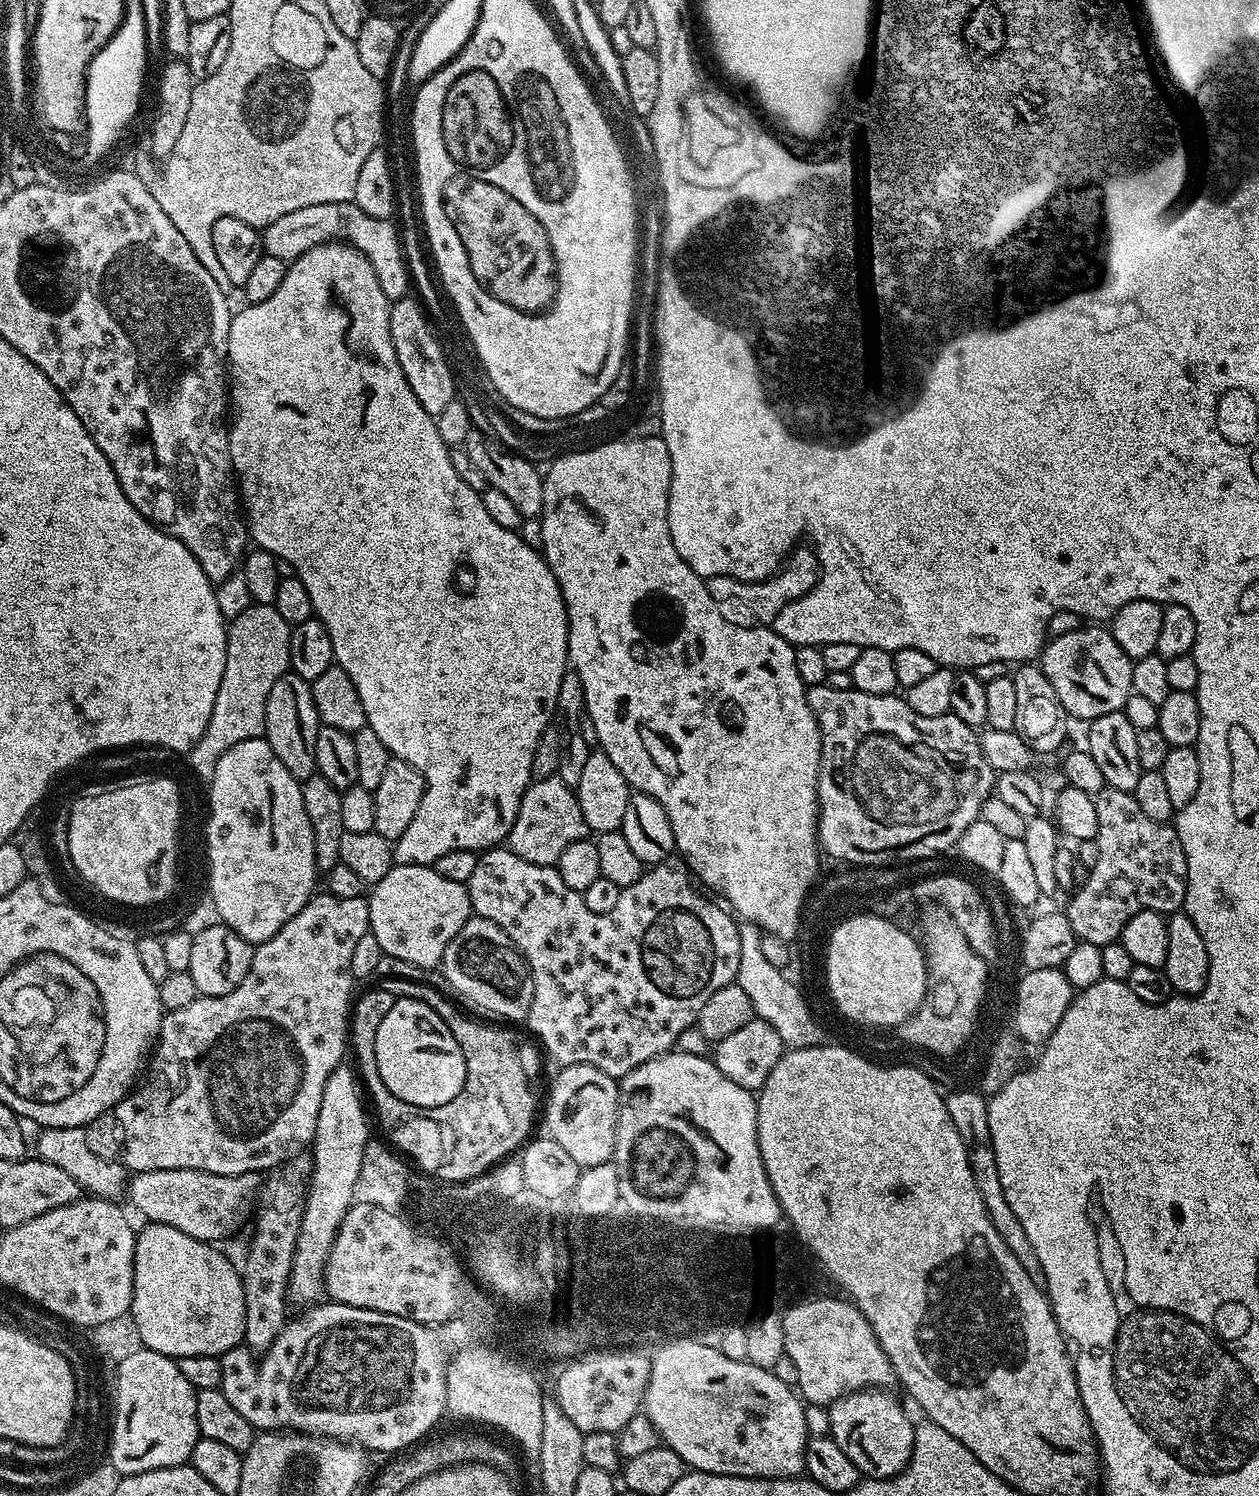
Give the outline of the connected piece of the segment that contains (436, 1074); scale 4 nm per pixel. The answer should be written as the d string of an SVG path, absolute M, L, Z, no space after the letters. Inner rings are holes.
M414 998L393 999L386 1018L378 1025L378 1038L374 1038L374 1062L378 1062L378 1074L382 1074L388 1095L410 1106L446 1106L466 1080L466 1058L462 1046L454 1042L450 1026L426 1002Z

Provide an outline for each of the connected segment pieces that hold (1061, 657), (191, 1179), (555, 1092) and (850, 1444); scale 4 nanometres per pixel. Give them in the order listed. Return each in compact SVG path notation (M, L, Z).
M1081 626L1070 634L1053 636L1045 643L1038 663L1050 678L1058 702L1068 711L1069 717L1076 716L1083 722L1096 720L1102 714L1119 712L1129 695L1133 693L1131 670L1133 660L1114 642L1111 631L1104 626Z
M189 1168L150 1170L137 1172L129 1179L126 1200L145 1216L145 1221L174 1226L174 1230L182 1230L190 1238L220 1242L216 1240L238 1231L247 1220L249 1223L261 1184L261 1177L255 1172L223 1176Z
M565 1064L548 1092L548 1105L542 1108L542 1124L574 1162L583 1170L602 1166L612 1160L616 1141L616 1123L620 1109L620 1086L610 1074L602 1074L594 1066Z
M864 1388L861 1392L839 1396L826 1408L829 1414L829 1435L832 1435L834 1442L838 1442L846 1458L858 1466L861 1477L870 1480L891 1480L904 1471L916 1441L914 1420L904 1413L903 1406L890 1393L879 1388Z

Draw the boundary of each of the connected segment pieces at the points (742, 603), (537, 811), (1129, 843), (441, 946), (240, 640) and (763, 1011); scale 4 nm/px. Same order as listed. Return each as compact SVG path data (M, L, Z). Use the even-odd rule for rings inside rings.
M808 546L795 547L781 569L764 580L747 581L730 575L710 575L705 577L706 592L721 606L734 605L750 614L757 623L768 626L776 620L782 609L790 602L798 601L811 590L817 582L820 564L815 551Z
M555 775L529 783L525 788L506 847L518 854L518 858L526 858L526 862L552 866L562 850L570 846L570 842L583 840L588 835L589 830L582 818L575 791L566 782L562 782L559 775Z
M1105 786L1094 799L1098 810L1098 834L1094 841L1096 861L1090 864L1088 877L1071 893L1072 901L1066 907L1066 915L1070 918L1070 926L1074 926L1077 941L1085 940L1103 946L1117 943L1126 922L1142 910L1165 914L1181 911L1188 889L1188 871L1186 854L1175 827L1162 820L1146 818L1133 793Z
M396 864L386 878L371 885L366 899L370 934L378 938L381 953L416 968L437 967L454 934L473 915L467 887L442 878L435 867L426 864Z
M252 602L249 605L233 620L231 617L227 625L226 666L222 670L222 682L214 698L214 710L210 710L210 722L202 738L198 738L186 756L193 774L204 782L211 782L214 778L214 766L218 766L218 758L222 758L230 746L238 746L238 742L264 736L266 700L274 682L282 678L290 668L293 625L288 624L282 614L278 614L275 604Z
M740 924L740 961L735 983L746 990L750 998L750 1006L757 1017L765 1020L778 1032L785 1049L805 1048L821 1043L825 1039L816 1016L810 1005L804 1001L800 988L792 980L787 980L778 969L772 965L770 957L764 953L762 933L754 924Z

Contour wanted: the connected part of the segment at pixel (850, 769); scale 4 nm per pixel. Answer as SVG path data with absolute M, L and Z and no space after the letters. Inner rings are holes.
M814 684L807 689L808 705L818 722L820 741L822 742L822 758L820 759L820 773L818 774L818 802L820 803L820 817L816 823L818 843L825 857L833 856L836 860L845 860L848 866L873 866L901 865L907 861L939 857L942 852L952 852L958 838L966 831L966 826L981 819L984 804L994 792L994 773L986 762L980 749L980 738L977 729L971 728L962 718L954 715L926 718L926 714L914 714L910 710L907 699L899 695L875 696L859 692L857 688L850 690L834 690L827 684Z

